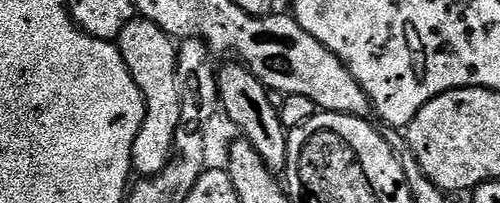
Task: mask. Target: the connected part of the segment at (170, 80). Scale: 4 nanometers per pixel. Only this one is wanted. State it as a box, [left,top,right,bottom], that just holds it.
[118,17,180,176]

